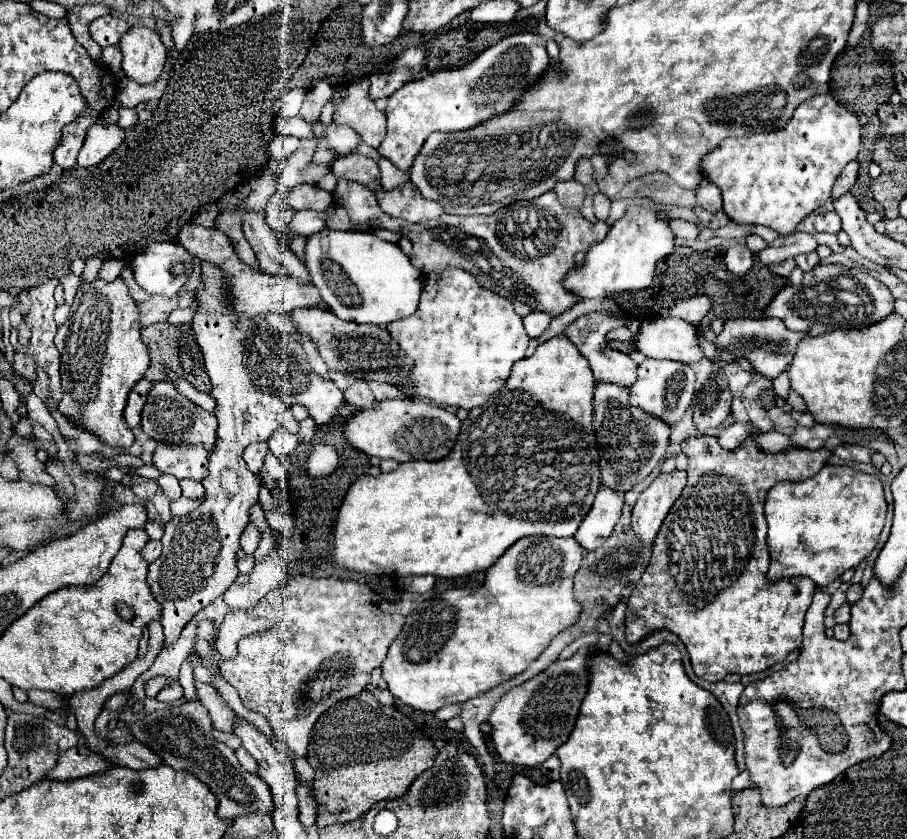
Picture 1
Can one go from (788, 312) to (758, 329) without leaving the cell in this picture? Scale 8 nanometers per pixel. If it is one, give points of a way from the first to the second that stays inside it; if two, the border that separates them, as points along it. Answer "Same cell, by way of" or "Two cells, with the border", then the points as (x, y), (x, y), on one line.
Two cells, with the border (764, 317), (778, 318), (779, 320), (782, 320), (785, 323), (785, 326), (787, 326), (789, 330), (806, 332), (808, 335)

